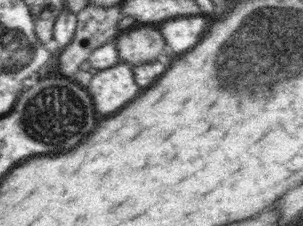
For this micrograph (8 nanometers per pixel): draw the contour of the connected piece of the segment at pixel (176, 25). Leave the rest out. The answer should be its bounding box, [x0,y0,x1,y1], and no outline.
[158,16,207,55]

